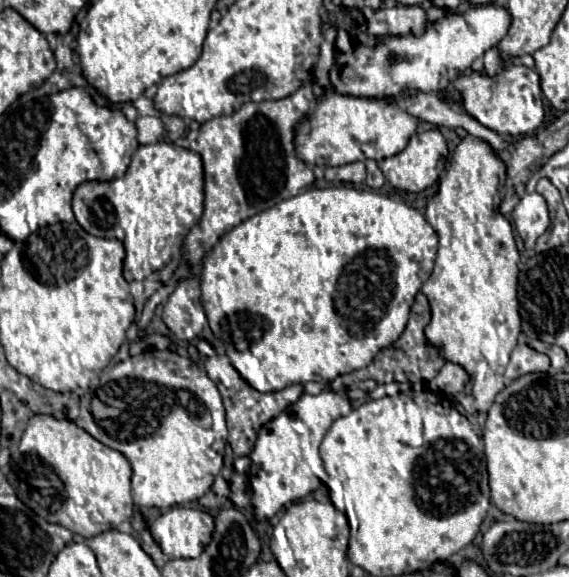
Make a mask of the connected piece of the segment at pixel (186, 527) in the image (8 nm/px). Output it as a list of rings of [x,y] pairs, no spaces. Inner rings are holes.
[[[175,506],[155,518],[149,530],[169,558],[197,558],[211,542],[214,519],[203,510]]]

